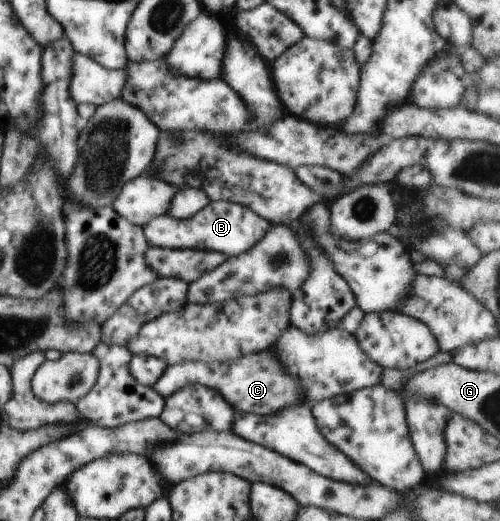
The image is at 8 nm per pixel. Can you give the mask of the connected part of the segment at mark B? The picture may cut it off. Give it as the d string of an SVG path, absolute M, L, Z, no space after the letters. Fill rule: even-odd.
M209 202L200 212L187 219L177 219L168 212L145 224L144 234L150 247L167 249L204 249L224 253L227 258L252 248L269 232L270 224L251 208L232 202Z

